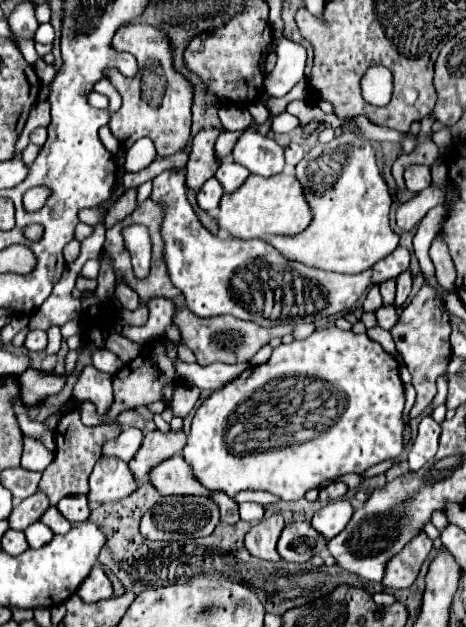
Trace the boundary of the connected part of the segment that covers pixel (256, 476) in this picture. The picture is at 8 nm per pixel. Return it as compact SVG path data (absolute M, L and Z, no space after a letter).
M329 326L329 328L315 330L305 340L293 340L289 344L281 344L279 348L273 350L271 358L265 364L247 368L235 380L231 380L223 388L215 390L207 400L203 400L195 412L191 432L189 432L189 438L187 438L187 444L181 452L181 456L191 466L195 480L207 490L219 490L231 498L241 490L265 490L265 492L281 496L283 500L299 500L299 498L303 498L303 494L307 490L319 488L323 480L331 480L335 476L349 474L349 472L361 474L367 468L371 468L383 460L399 456L403 452L403 422L401 422L403 406L405 406L405 390L403 390L403 382L399 378L397 360L391 354L387 354L381 348L381 344L371 340L367 334L345 332L345 330L339 330L337 326Z

